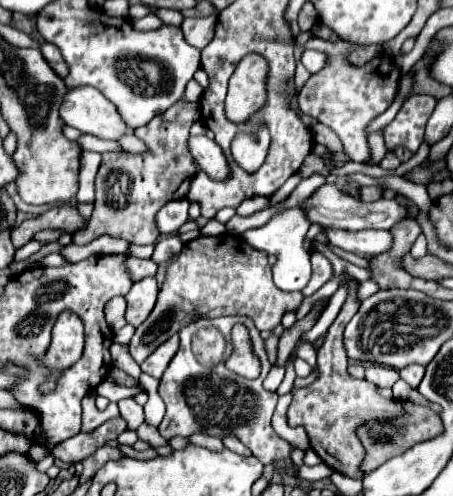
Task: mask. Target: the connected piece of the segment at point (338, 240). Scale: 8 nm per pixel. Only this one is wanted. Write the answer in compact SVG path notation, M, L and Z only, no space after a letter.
M322 226L320 230L330 244L340 246L342 250L350 250L362 258L374 258L374 254L380 254L390 248L390 232L388 230L346 230L346 228L332 228Z

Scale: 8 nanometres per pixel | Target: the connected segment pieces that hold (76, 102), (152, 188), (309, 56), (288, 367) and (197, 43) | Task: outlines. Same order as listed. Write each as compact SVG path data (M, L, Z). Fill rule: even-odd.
M92 86L72 88L62 102L60 114L68 126L106 140L118 142L132 132L132 128L122 120L118 108Z
M182 100L182 102L178 102L178 106L172 106L170 110L158 114L158 118L152 118L146 126L142 126L142 128L136 130L136 136L138 136L138 138L148 140L148 142L146 142L146 144L148 144L148 154L146 154L146 156L140 156L140 154L128 154L128 156L102 154L102 164L100 164L100 170L98 170L98 174L96 174L96 202L94 202L94 212L92 212L92 218L90 218L88 228L86 228L84 232L78 232L78 234L74 236L74 244L88 244L88 242L92 242L92 240L96 240L96 238L100 238L100 236L104 236L104 234L106 234L106 236L114 236L114 238L122 238L122 240L126 240L126 242L130 242L130 244L154 244L154 242L158 240L160 234L158 234L158 230L156 230L156 226L154 226L154 214L156 214L168 200L176 198L180 190L184 190L182 184L186 186L186 192L188 192L190 180L196 176L196 162L194 162L194 156L192 156L192 152L190 152L190 148L188 148L188 138L190 138L190 126L192 126L198 118L200 118L200 116L198 116L198 102L186 102L186 100Z
M306 50L302 54L302 64L306 66L306 70L310 74L316 74L318 70L322 70L322 66L326 64L326 56L322 52L316 52L316 50Z
M289 358L285 364L285 377L277 389L277 394L282 396L289 393L294 387L294 381L296 379L296 374L294 370L295 359Z
M210 16L210 18L184 18L180 28L184 32L186 42L190 42L194 48L202 50L210 42L210 38L214 36L216 16Z

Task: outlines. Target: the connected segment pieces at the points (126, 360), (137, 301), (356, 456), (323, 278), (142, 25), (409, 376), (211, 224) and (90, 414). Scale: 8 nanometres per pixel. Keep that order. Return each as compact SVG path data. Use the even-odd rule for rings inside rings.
M114 342L114 344L110 346L110 354L112 354L114 366L122 368L126 374L130 374L132 378L138 380L138 376L140 376L142 370L140 370L140 366L130 358L130 352L128 352L128 346L126 346L126 344L118 344L118 342Z
M144 278L136 284L132 284L130 292L124 296L128 302L128 310L126 310L126 322L132 326L140 326L150 310L154 308L158 296L158 284L156 278Z
M352 280L348 300L344 302L338 318L332 322L332 326L326 332L324 344L318 348L318 368L320 378L300 390L292 390L294 400L288 408L288 422L300 424L308 432L312 450L322 458L324 464L328 464L332 470L350 476L350 478L364 478L364 472L360 470L360 464L364 460L364 446L356 434L360 426L366 422L390 422L394 418L400 418L406 414L402 404L396 398L384 398L378 392L378 386L368 382L366 378L354 378L348 374L348 354L344 348L344 328L350 322L350 318L358 310L356 302L356 286L358 282ZM302 418L302 420L298 420Z
M320 252L312 254L312 278L308 282L308 286L302 290L302 294L314 294L320 290L320 284L328 282L332 278L332 264L328 262L328 258Z
M150 12L150 14L144 16L144 18L130 18L130 26L136 28L136 30L154 30L154 28L162 26L162 22Z
M412 364L412 366L406 366L406 368L400 370L400 378L406 380L406 382L408 382L410 386L414 386L414 388L420 384L422 376L424 376L424 368L418 366L418 364Z
M215 218L208 220L208 224L200 230L202 236L219 236L226 232L227 230L225 225L218 222Z
M88 392L88 394L84 396L84 400L82 400L82 432L92 432L92 430L96 430L98 426L102 426L104 422L120 416L118 406L116 406L114 402L108 404L108 408L100 412L100 410L94 406L94 400L96 400L96 392Z

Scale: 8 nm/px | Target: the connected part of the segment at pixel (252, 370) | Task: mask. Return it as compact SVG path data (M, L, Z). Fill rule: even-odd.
M236 324L232 328L232 354L226 358L226 368L244 376L244 378L258 378L260 376L260 360L252 350L252 340L248 328Z

